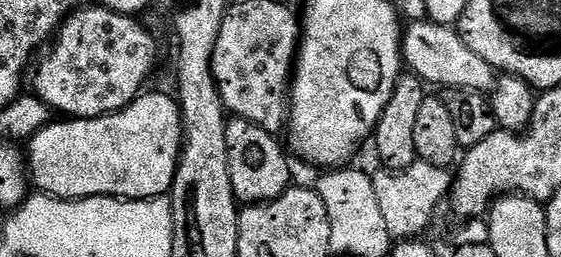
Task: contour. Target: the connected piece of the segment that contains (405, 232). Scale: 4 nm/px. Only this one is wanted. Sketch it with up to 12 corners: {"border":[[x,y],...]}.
{"border":[[415,160],[373,176],[394,241],[415,238],[453,190],[449,168]]}

